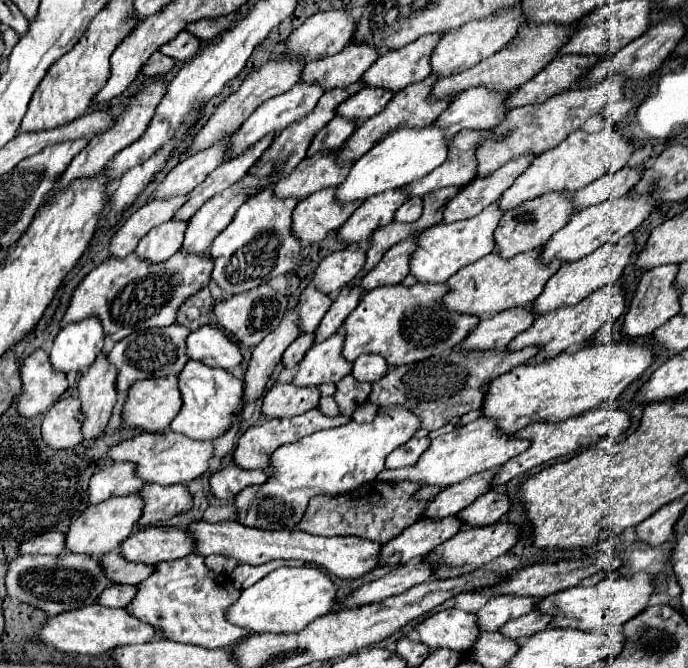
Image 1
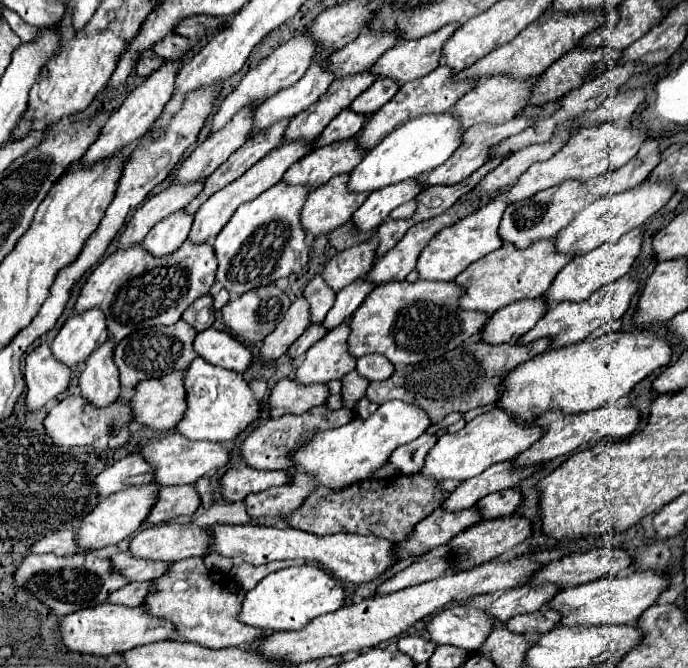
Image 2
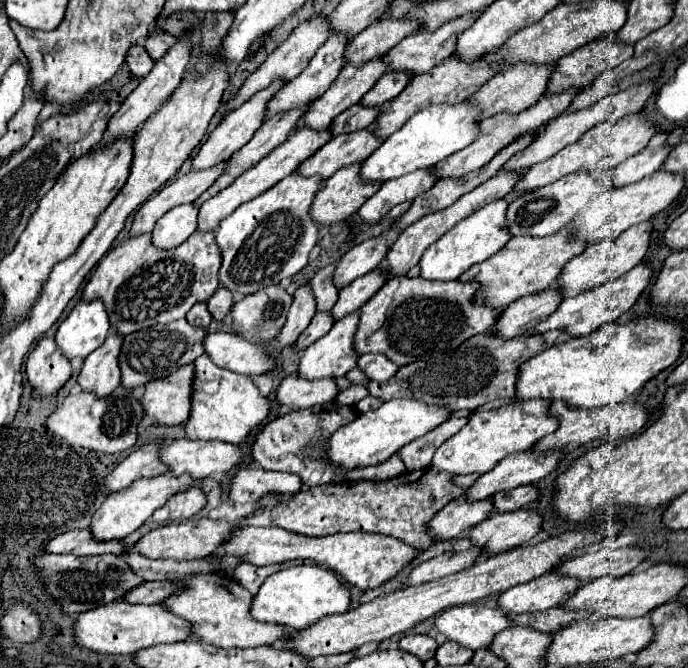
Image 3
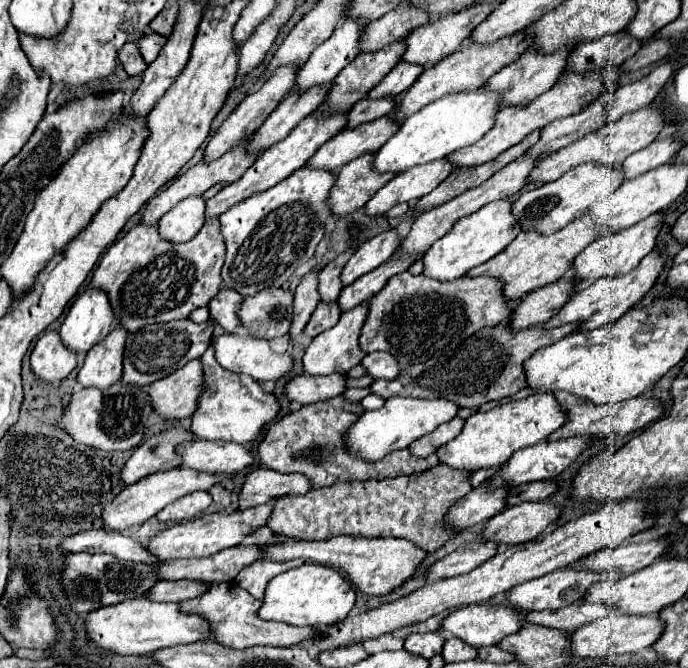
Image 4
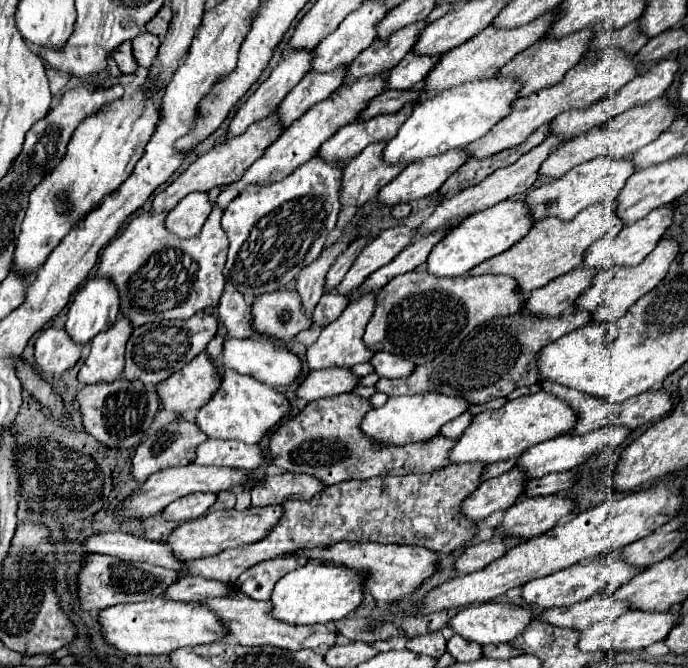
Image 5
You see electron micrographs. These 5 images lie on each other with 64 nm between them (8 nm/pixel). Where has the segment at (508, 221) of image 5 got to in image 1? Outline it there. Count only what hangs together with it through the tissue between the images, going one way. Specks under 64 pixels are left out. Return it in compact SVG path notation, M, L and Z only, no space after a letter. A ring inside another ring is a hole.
M498 204L488 206L484 212L480 212L474 218L452 222L452 224L436 224L416 238L416 248L410 254L410 274L416 276L418 282L446 282L454 272L460 268L480 260L482 256L494 252L494 230L502 218L502 212Z

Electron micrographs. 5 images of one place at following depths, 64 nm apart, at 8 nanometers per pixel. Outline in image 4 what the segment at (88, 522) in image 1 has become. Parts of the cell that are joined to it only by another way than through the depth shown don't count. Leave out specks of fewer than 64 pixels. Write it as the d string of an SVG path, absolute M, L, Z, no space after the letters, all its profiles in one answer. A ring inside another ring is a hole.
M172 468L168 472L158 472L152 476L146 476L142 480L138 480L132 486L126 486L120 494L116 494L112 498L110 504L106 504L106 508L102 510L102 528L108 532L128 532L134 526L144 524L148 518L156 516L166 504L174 502L180 496L186 496L188 492L194 490L208 490L210 486L214 486L218 480L218 476L214 474L206 474L206 472L192 472L190 468Z

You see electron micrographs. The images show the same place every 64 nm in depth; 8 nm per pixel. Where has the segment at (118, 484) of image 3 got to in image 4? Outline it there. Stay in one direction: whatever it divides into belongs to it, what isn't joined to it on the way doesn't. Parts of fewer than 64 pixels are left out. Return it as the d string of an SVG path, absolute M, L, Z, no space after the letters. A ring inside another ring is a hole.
M174 428L144 440L120 470L120 482L128 486L150 474L176 468L174 448L180 444L180 440L194 440L194 436L190 430Z

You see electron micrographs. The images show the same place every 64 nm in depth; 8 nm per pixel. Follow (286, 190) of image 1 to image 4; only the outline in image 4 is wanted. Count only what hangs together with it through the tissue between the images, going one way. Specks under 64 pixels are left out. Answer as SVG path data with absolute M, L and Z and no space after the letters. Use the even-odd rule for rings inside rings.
M384 118L374 120L372 124L364 124L362 128L342 130L332 140L328 140L306 162L306 166L336 172L342 168L342 164L348 164L354 158L378 152L382 144L386 144L388 138L394 136L394 132L396 128L388 128L388 124L384 124Z

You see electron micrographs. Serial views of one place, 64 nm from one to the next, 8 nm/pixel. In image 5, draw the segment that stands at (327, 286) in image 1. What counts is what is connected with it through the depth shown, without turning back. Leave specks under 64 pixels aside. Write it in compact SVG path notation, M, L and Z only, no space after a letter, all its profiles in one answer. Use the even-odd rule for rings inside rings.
M402 224L380 232L372 242L368 242L362 248L362 252L354 260L352 268L344 276L340 288L336 288L338 294L348 294L354 288L358 288L358 284L364 282L364 278L368 274L372 274L380 266L388 264L396 254L400 254L402 248L410 244L414 234L416 234L414 228L408 228L408 226L402 226Z

